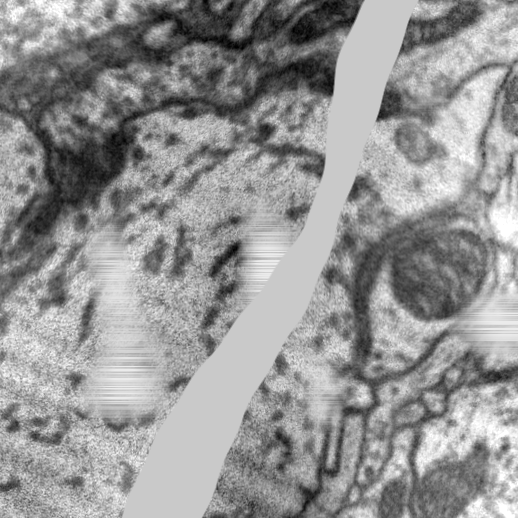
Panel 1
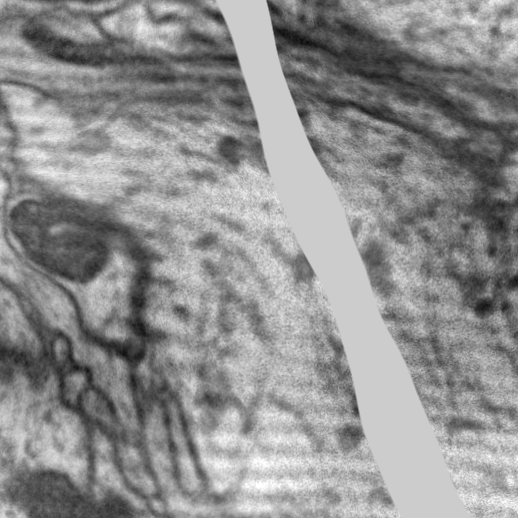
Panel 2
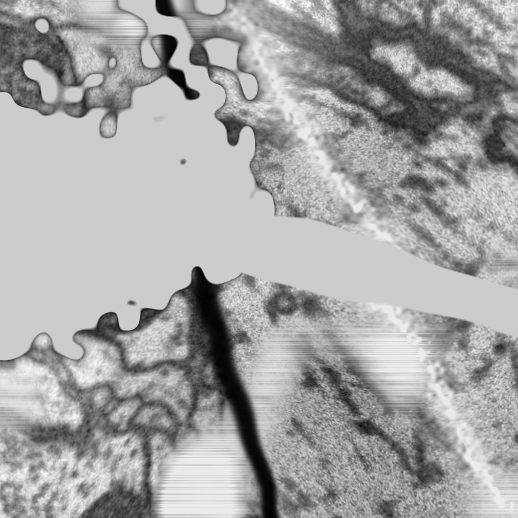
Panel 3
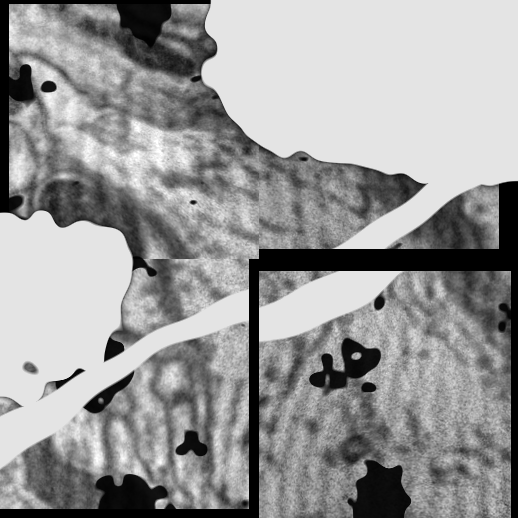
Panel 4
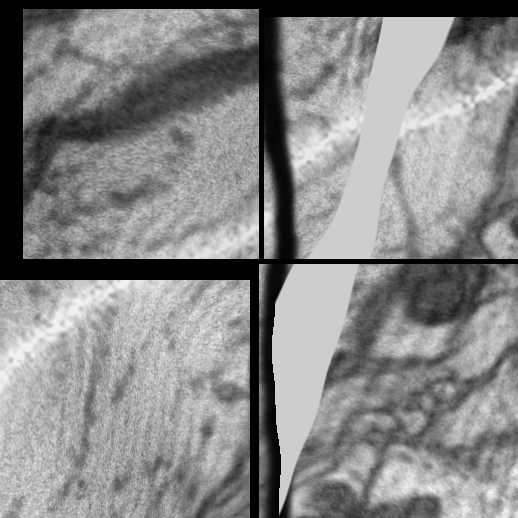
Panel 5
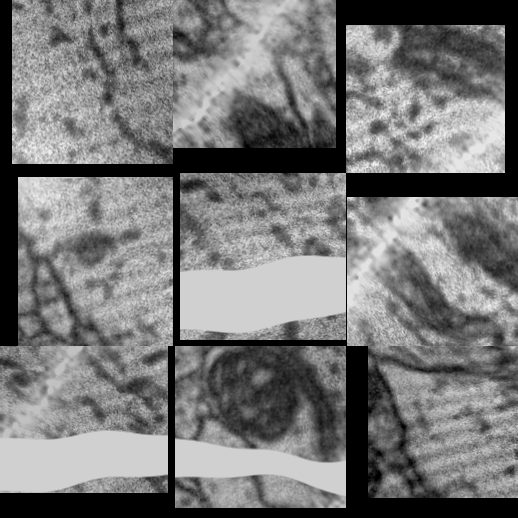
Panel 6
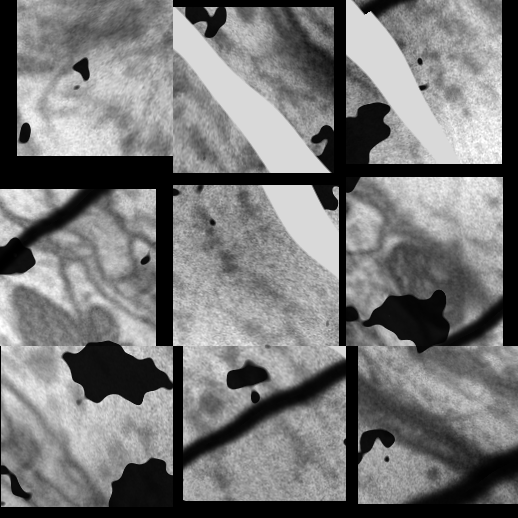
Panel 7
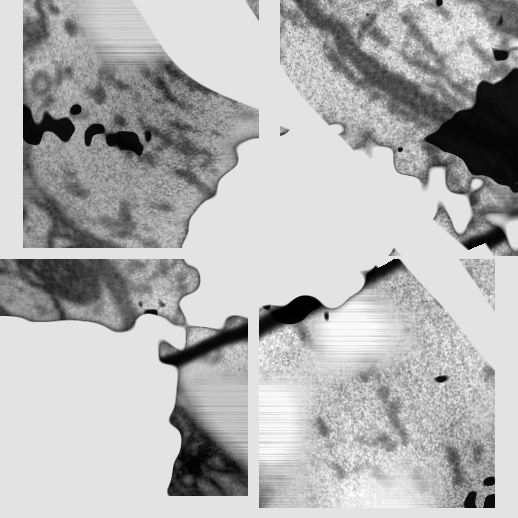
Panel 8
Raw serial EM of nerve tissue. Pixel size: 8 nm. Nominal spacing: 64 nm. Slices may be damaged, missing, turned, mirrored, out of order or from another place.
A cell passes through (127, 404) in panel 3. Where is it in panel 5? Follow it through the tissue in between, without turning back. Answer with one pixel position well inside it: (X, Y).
(410, 420)

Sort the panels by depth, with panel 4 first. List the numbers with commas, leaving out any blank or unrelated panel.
4, 1, 2, 3, 6, 7, 5, 8

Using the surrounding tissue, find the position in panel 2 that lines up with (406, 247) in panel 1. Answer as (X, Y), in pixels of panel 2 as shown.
(95, 220)

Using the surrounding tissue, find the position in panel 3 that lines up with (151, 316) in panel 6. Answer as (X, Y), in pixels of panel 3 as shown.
(293, 469)

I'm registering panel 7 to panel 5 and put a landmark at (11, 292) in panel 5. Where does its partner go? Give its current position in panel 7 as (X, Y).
(481, 92)

